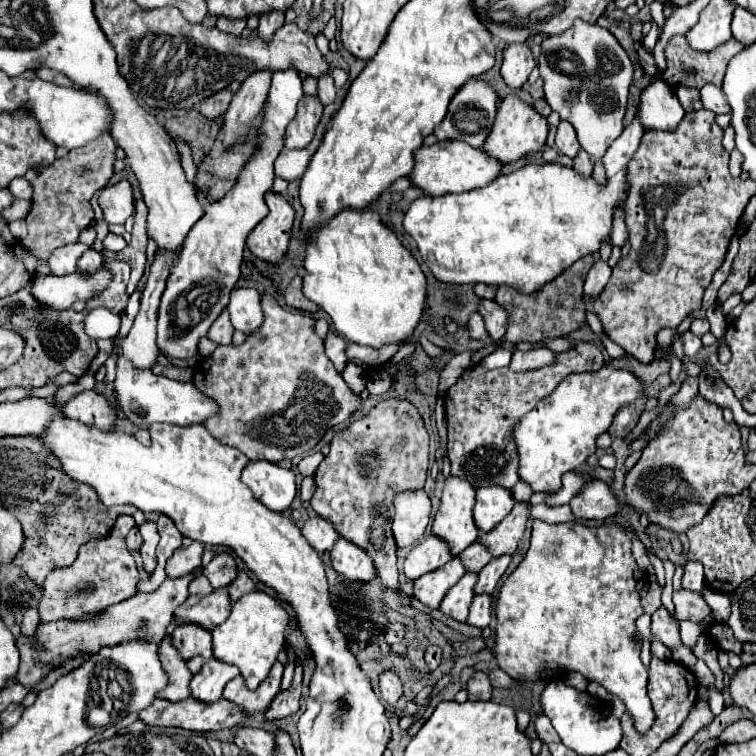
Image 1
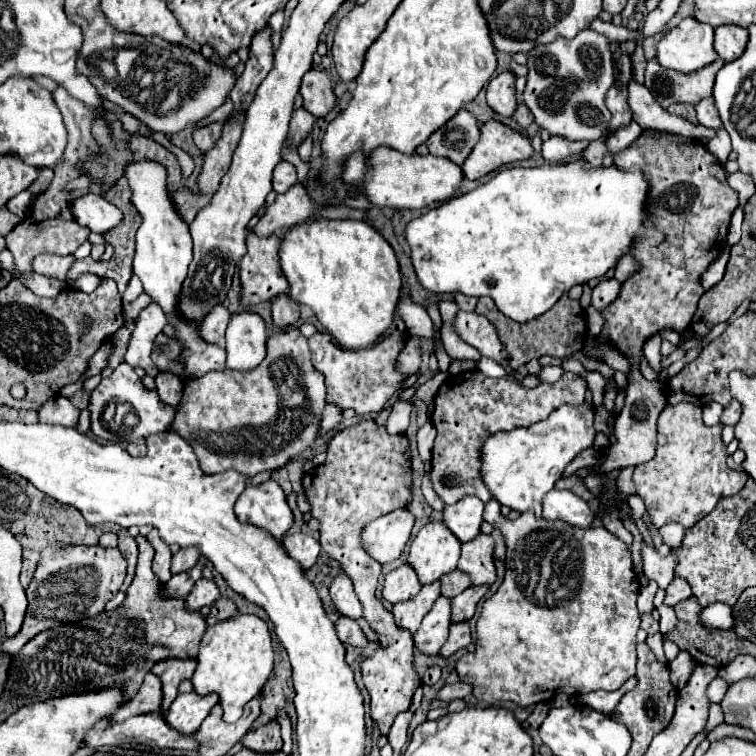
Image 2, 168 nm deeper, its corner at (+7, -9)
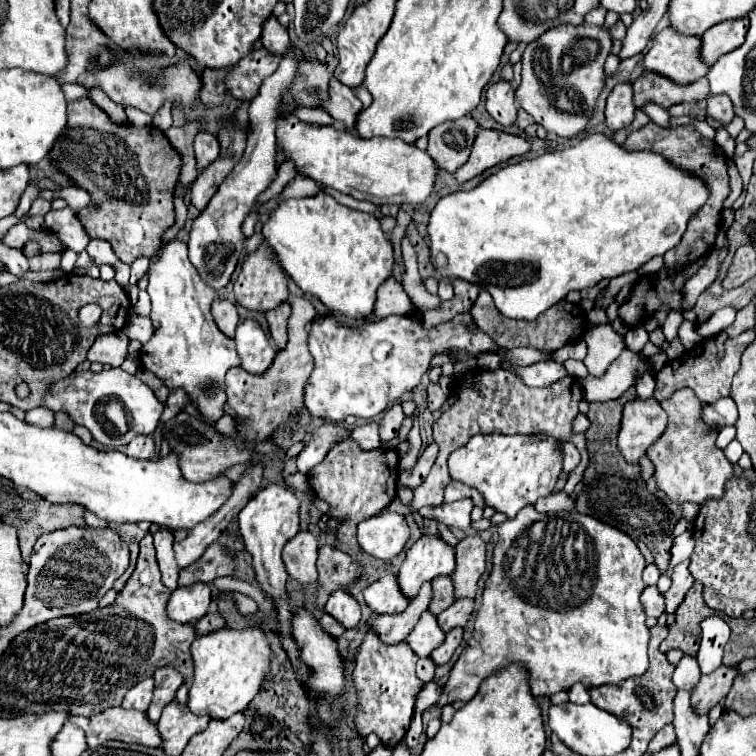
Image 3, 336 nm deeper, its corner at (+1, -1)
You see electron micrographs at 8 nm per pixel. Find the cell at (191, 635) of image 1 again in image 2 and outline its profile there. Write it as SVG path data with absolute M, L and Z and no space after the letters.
M168 659L168 661L160 661L152 667L152 673L162 681L162 707L160 713L164 715L170 707L170 703L176 699L178 695L178 685L184 679L192 679L196 661L194 659Z

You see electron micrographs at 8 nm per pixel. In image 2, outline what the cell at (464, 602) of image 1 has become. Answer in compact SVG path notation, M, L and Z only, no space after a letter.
M438 597L430 613L422 619L422 625L412 635L414 645L424 655L436 655L448 639L450 629L450 599Z

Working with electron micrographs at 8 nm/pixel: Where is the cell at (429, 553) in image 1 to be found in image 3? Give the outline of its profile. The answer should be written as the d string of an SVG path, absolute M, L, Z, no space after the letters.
M398 573L384 575L382 579L378 579L376 583L368 585L364 589L364 599L372 607L372 611L376 611L376 613L400 613L408 607L410 599L400 591L396 575Z

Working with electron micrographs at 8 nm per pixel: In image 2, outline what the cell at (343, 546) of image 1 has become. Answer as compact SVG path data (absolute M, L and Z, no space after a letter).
M340 573L330 587L330 597L334 601L334 607L340 615L348 619L362 617L362 605L358 597L354 595L354 587L350 587L350 579L346 579L346 573Z

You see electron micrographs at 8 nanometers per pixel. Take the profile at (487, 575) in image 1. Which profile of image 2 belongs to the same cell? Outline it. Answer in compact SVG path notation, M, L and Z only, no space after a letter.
M468 587L460 595L456 595L452 603L452 623L468 621L476 613L476 603L486 595L488 587Z

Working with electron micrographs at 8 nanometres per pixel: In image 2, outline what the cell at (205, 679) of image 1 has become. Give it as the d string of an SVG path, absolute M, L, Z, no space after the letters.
M194 691L186 693L186 695L178 695L174 699L174 703L170 705L168 713L164 715L164 719L178 733L192 735L198 731L200 723L208 717L208 713L212 711L212 707L216 703L218 703L218 699L214 699L214 695L208 695L206 699L198 699L198 695L194 695Z

